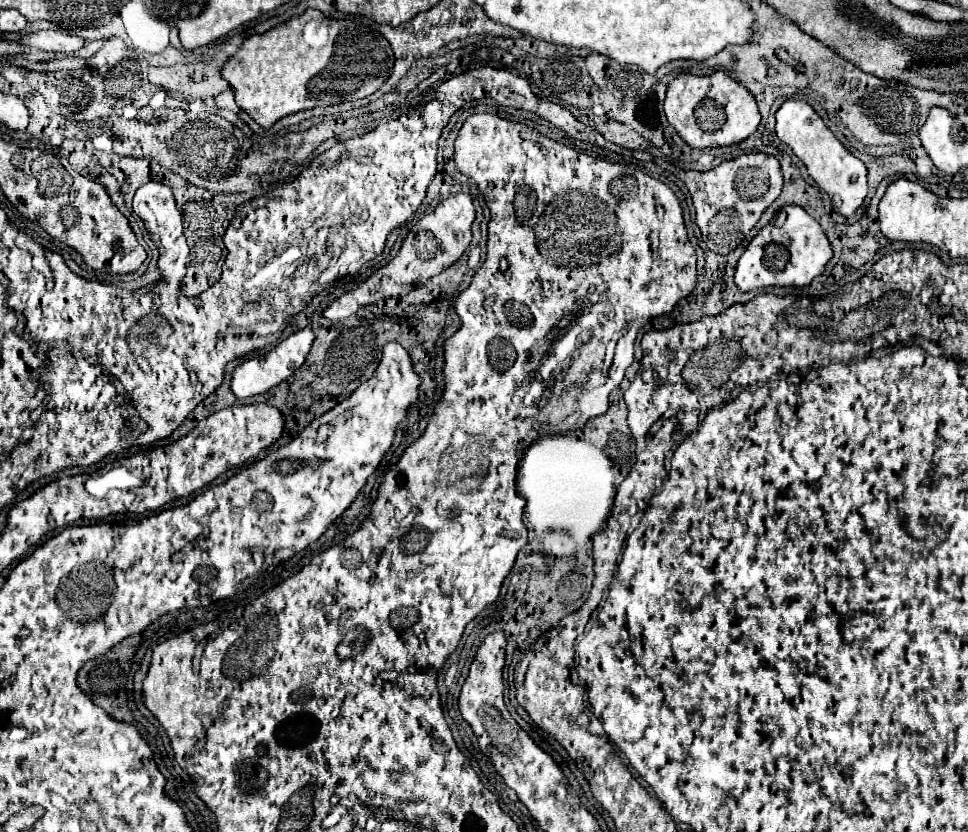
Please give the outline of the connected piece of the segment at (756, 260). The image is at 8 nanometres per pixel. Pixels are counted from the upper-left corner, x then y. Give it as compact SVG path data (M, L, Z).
M784 205L776 211L774 219L750 241L736 265L734 279L740 291L754 291L770 285L804 287L810 285L814 277L824 273L830 259L832 247L822 225L800 205Z

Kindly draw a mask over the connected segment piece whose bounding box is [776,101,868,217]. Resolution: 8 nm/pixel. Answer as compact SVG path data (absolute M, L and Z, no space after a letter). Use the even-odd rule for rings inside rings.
M806 101L782 103L782 107L776 111L776 133L780 141L784 141L806 165L818 187L830 195L834 211L844 217L852 217L868 193L866 165L836 139L836 135L826 127L824 119Z

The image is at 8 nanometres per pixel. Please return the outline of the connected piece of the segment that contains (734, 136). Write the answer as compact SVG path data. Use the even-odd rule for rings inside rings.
M718 71L708 77L678 75L666 91L664 111L668 123L690 147L718 147L740 143L750 137L762 121L754 95L740 83L736 83L728 73Z

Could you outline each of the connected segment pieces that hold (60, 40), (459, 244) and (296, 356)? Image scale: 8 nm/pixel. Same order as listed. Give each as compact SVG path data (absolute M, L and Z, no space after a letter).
M43 30L38 31L38 33L20 35L18 43L47 52L61 52L68 54L80 49L82 45L86 45L86 39L70 35L63 31Z
M458 193L458 195L448 197L430 215L426 215L420 221L414 223L414 227L408 231L406 239L402 241L402 247L400 247L398 255L390 263L380 267L360 287L356 287L352 291L346 291L344 295L336 297L324 309L324 317L330 319L330 321L346 319L348 315L354 315L364 305L372 305L372 303L376 303L380 299L386 299L386 297L406 295L414 287L428 281L430 277L442 273L452 263L456 263L462 257L462 253L468 249L470 239L472 239L472 233L470 233L472 221L474 221L472 197L468 193Z
M306 327L306 329L300 329L300 331L292 333L288 339L280 341L266 355L240 363L232 373L232 391L234 391L234 395L238 399L244 399L244 397L250 397L250 395L256 395L256 393L266 393L270 387L288 379L304 363L308 351L312 347L312 339L314 339L314 333L312 333L312 329Z

